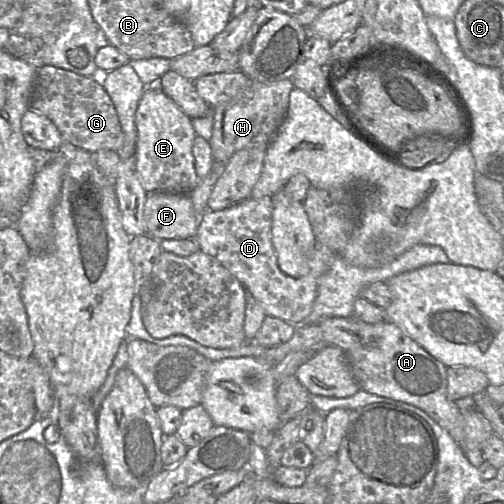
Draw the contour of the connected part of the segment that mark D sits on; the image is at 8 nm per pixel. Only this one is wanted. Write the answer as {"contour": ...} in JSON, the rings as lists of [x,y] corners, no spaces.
{"contour":[[[273,197],[248,198],[240,203],[218,211],[205,211],[195,242],[199,249],[215,258],[245,288],[264,309],[273,316],[300,325],[310,315],[316,297],[317,280],[330,267],[335,253],[317,242],[309,261],[309,272],[294,278],[283,273],[277,262],[272,244]]]}

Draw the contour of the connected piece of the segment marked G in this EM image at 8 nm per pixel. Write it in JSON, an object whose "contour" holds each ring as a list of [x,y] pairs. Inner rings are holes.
{"contour":[[[45,65],[37,70],[29,108],[49,118],[64,136],[65,143],[96,152],[114,150],[124,142],[124,135],[114,104],[101,81],[93,77]]]}

